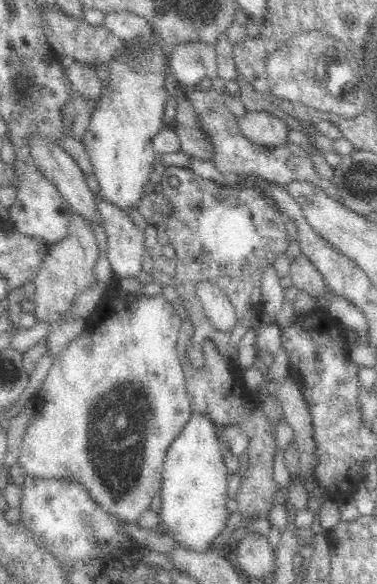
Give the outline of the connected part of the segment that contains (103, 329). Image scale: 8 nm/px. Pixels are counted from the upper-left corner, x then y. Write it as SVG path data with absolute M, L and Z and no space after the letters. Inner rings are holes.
M100 199L98 207L105 223L106 252L114 286L105 293L101 307L89 317L84 330L55 358L41 389L30 400L33 415L29 417L19 446L18 462L26 475L38 478L71 476L83 482L105 510L129 522L137 522L150 507L155 492L160 491L169 447L177 441L193 415L185 389L187 380L180 366L182 319L162 293L141 296L116 287L119 280L139 277L142 271L144 230L121 207Z

